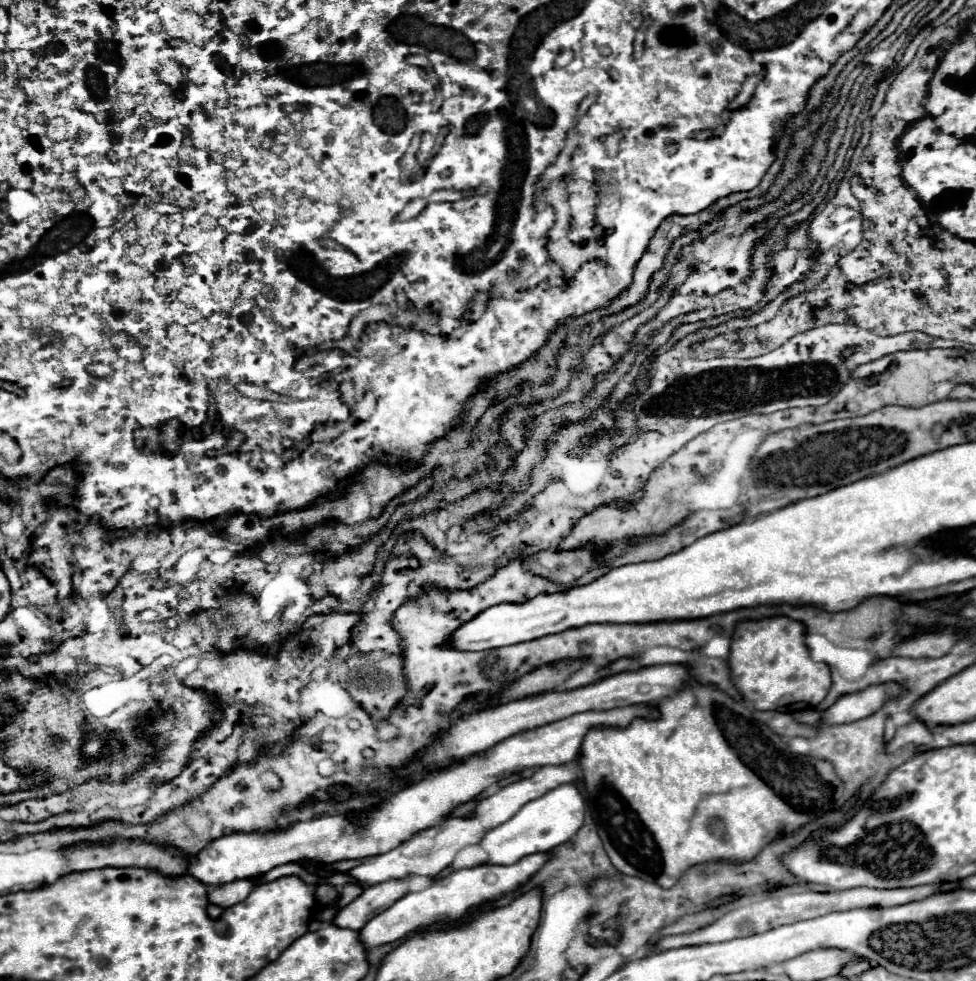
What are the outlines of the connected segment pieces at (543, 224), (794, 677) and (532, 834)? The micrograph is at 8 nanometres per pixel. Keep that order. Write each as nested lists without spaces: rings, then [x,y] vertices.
[[[546,205],[545,215],[537,215],[536,211],[534,210],[534,216],[536,216],[536,222],[540,224],[540,230],[542,230],[540,240],[542,240],[542,246],[545,248],[543,239],[555,223],[555,209],[551,205]]]
[[[772,618],[758,622],[740,622],[728,658],[734,686],[754,702],[756,710],[806,710],[816,708],[830,690],[830,668],[814,662],[804,644],[804,626],[790,618]]]
[[[562,784],[546,792],[538,800],[530,800],[530,804],[524,804],[510,820],[500,824],[498,828],[492,828],[482,838],[480,846],[490,856],[488,864],[516,864],[518,860],[522,860],[522,856],[548,852],[550,848],[564,844],[582,826],[584,808],[586,808],[586,802],[576,784]]]

